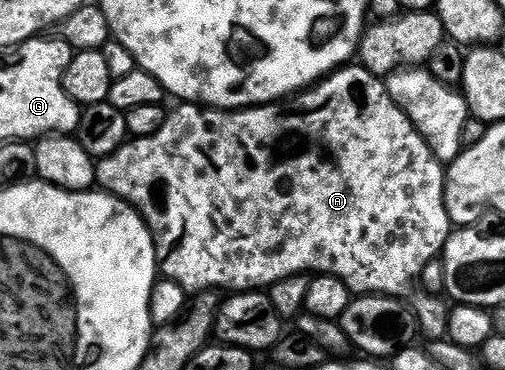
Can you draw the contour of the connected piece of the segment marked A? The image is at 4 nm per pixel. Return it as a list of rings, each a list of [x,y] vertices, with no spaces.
[[[362,66],[344,67],[342,70],[336,71],[334,74],[318,81],[314,86],[290,97],[282,102],[273,104],[260,104],[254,108],[245,108],[242,110],[216,110],[206,106],[197,104],[189,104],[186,102],[178,105],[176,112],[172,111],[168,115],[167,120],[161,126],[161,130],[157,130],[157,134],[152,136],[140,136],[138,138],[128,139],[119,147],[112,156],[102,157],[95,165],[95,178],[98,187],[104,192],[111,193],[118,200],[124,200],[126,204],[130,204],[132,208],[139,211],[143,221],[147,224],[147,228],[151,232],[151,237],[155,243],[155,262],[158,271],[164,277],[173,282],[177,282],[177,286],[181,286],[188,294],[198,294],[208,290],[220,290],[219,288],[231,288],[232,293],[250,292],[252,290],[267,290],[272,284],[281,282],[290,276],[301,276],[304,274],[322,274],[324,276],[336,276],[341,278],[341,282],[345,282],[345,286],[353,294],[374,294],[376,296],[394,296],[396,298],[407,298],[414,288],[420,283],[423,271],[428,262],[436,259],[442,253],[443,247],[453,235],[453,225],[447,207],[443,201],[443,185],[445,183],[445,168],[440,164],[437,157],[431,153],[429,146],[421,138],[421,134],[417,134],[417,130],[413,126],[413,122],[409,122],[409,118],[405,118],[405,114],[395,105],[393,98],[389,98],[387,93],[387,85],[378,76],[374,76],[368,68]]]

